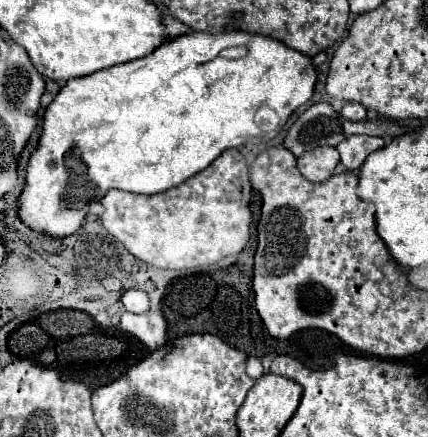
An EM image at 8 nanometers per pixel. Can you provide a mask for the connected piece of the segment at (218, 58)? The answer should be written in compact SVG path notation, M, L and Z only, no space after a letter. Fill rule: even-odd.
M240 29L216 35L178 35L166 39L146 57L70 79L44 113L40 145L28 161L26 187L20 195L20 219L34 231L66 237L84 221L88 203L98 201L108 189L140 195L168 191L200 173L230 147L274 139L288 117L310 101L316 79L318 71L310 55L270 35Z

